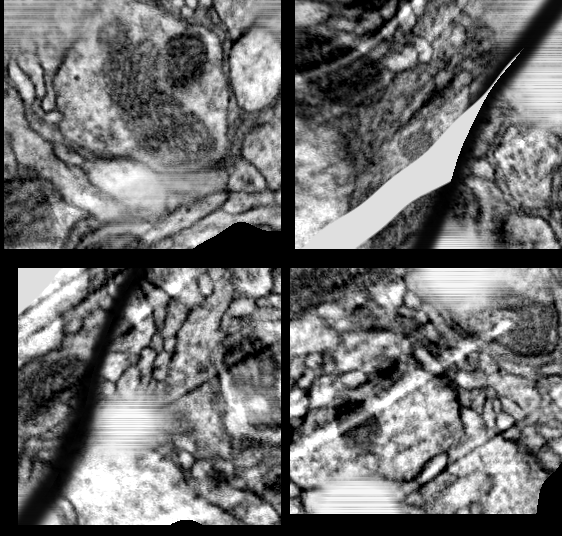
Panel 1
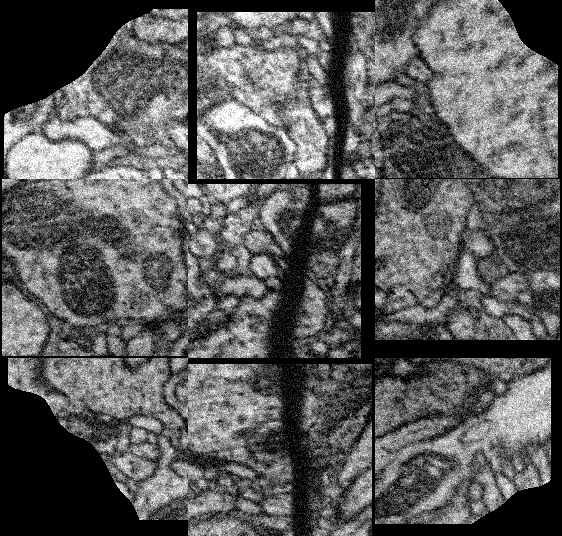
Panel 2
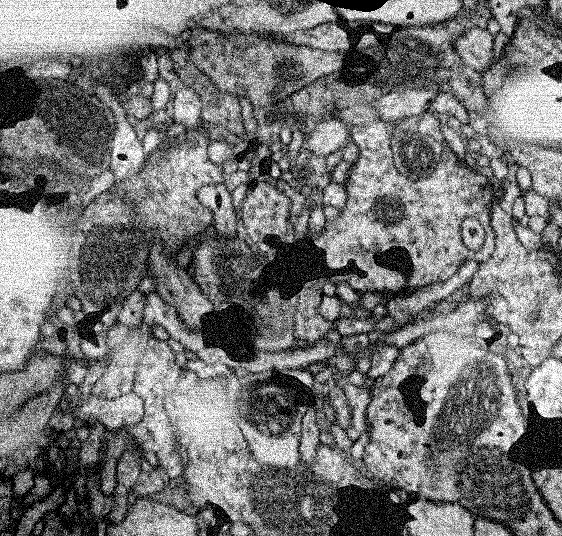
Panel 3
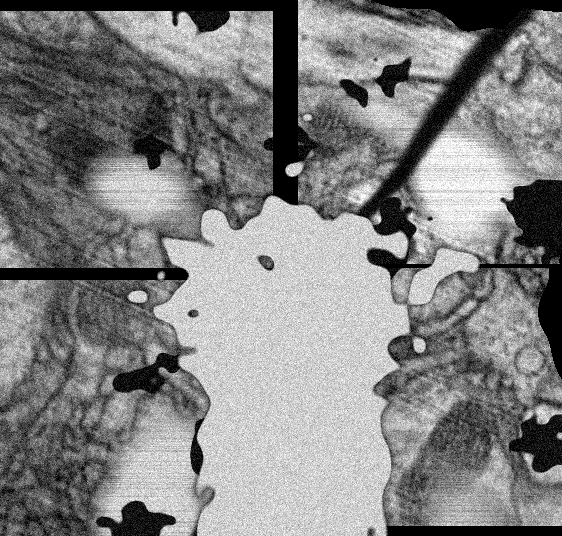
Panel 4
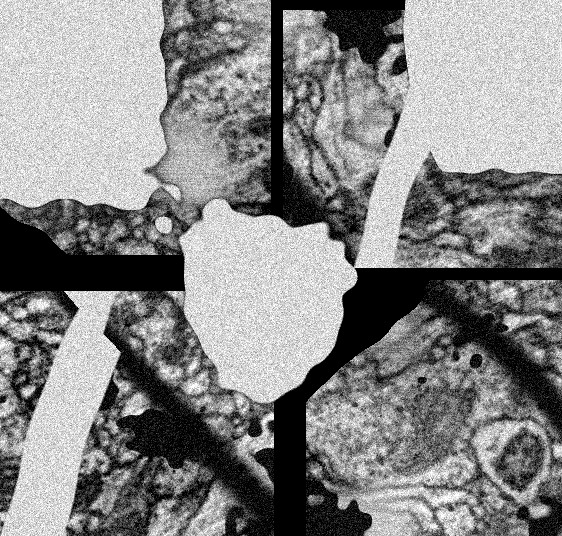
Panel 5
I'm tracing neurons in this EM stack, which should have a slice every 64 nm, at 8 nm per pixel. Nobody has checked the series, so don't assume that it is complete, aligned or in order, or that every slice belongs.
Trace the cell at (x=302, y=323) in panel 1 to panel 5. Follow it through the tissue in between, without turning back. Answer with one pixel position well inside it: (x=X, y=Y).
(x=137, y=405)

